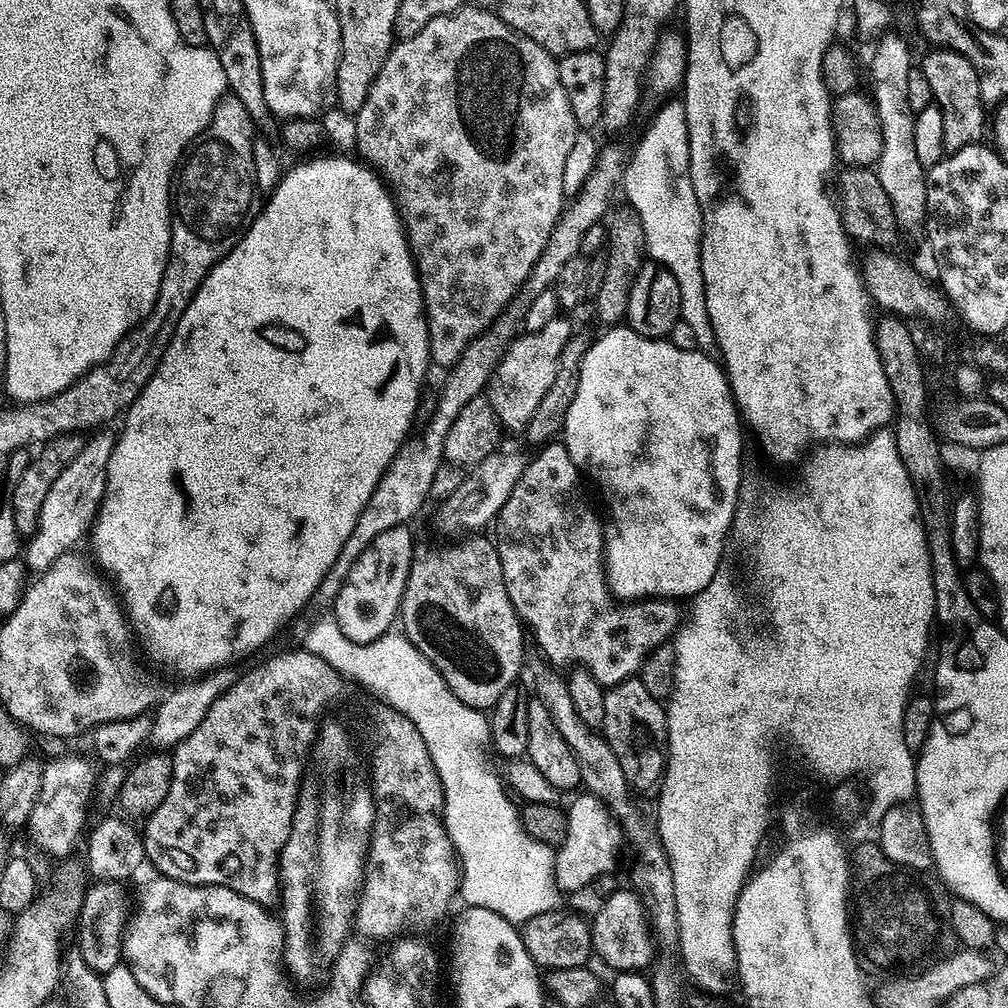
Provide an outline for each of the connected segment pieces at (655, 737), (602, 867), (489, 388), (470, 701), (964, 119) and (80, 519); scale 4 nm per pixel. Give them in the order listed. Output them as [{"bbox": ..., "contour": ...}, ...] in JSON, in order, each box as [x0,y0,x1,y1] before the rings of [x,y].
[{"bbox":[604,678,668,793],"contour":[[[629,678],[620,684],[611,685],[604,696],[604,741],[610,750],[614,750],[614,758],[618,758],[622,774],[626,774],[628,787],[637,793],[648,792],[652,787],[653,791],[663,781],[668,763],[668,718],[665,705],[652,697],[639,678]]]},{"bbox":[554,794,622,893],"contour":[[[583,794],[572,805],[567,805],[566,838],[558,845],[554,852],[554,883],[561,893],[580,892],[584,887],[591,885],[602,874],[613,871],[617,866],[616,855],[622,852],[622,833],[619,825],[612,819],[611,812],[605,808],[604,803],[591,794]]]},{"bbox":[486,315,574,433],"contour":[[[563,315],[555,316],[546,322],[546,326],[542,326],[542,330],[517,335],[497,362],[486,385],[486,395],[490,406],[494,406],[501,429],[523,433],[530,418],[534,418],[534,410],[538,410],[546,390],[550,390],[550,385],[554,383],[554,374],[558,370],[562,350],[566,350],[566,342],[574,339],[572,324],[564,319]]]},{"bbox":[398,534,526,710],"contour":[[[472,534],[449,544],[452,545],[442,552],[413,563],[398,620],[401,625],[404,623],[403,635],[436,667],[438,674],[442,674],[446,686],[450,686],[456,697],[471,708],[491,710],[505,690],[517,683],[516,675],[524,660],[526,632],[510,602],[510,594],[506,594],[502,562],[495,543],[484,534]]]},{"bbox":[919,47,986,154],"contour":[[[933,47],[932,52],[919,61],[919,68],[930,81],[930,90],[935,104],[942,110],[942,142],[945,153],[951,154],[971,144],[981,143],[986,136],[986,105],[978,90],[978,74],[976,68],[962,54],[949,48]]]},{"bbox":[22,430,117,574],"contour":[[[112,430],[95,431],[85,441],[78,458],[71,460],[54,478],[54,486],[46,494],[46,502],[42,502],[40,517],[31,536],[27,537],[22,559],[27,571],[32,574],[45,572],[62,554],[73,551],[80,539],[89,535],[100,511],[100,501],[104,499],[104,478],[108,475],[110,454],[116,445],[117,433]]]}]

